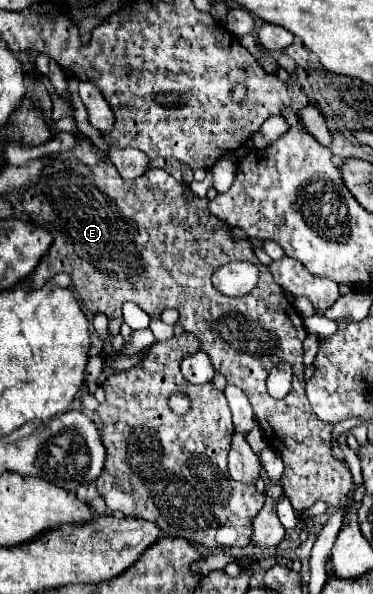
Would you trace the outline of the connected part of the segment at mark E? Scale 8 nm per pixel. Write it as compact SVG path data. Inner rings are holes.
M78 139L78 147L74 151L68 151L60 157L60 161L54 161L42 171L38 183L24 193L22 205L38 227L44 227L54 235L50 251L40 261L38 269L26 279L32 283L32 287L40 289L56 273L70 273L72 289L78 293L84 307L90 313L104 313L108 317L112 335L120 333L122 305L126 301L136 303L152 319L160 319L160 313L164 309L176 309L180 313L182 327L198 337L198 349L210 357L214 371L222 373L228 385L240 387L250 399L256 421L260 423L268 445L280 453L284 461L282 485L292 507L296 511L310 509L318 499L326 501L330 509L342 505L354 487L354 481L348 465L332 455L332 425L326 425L314 417L304 391L290 391L290 395L284 399L272 399L266 391L268 371L278 361L290 361L294 371L292 385L304 385L302 343L308 337L304 321L300 313L288 303L282 287L272 279L268 267L262 267L264 275L260 275L258 285L246 297L222 297L210 285L210 277L220 265L232 261L258 263L258 257L250 239L234 239L232 229L226 225L226 221L216 217L216 227L206 227L212 217L208 211L208 199L196 197L188 185L176 181L162 169L156 169L152 175L144 173L140 177L140 189L134 189L134 183L124 181L118 175L116 167L110 165L104 155L98 155L98 151L94 151L94 145L88 139Z

